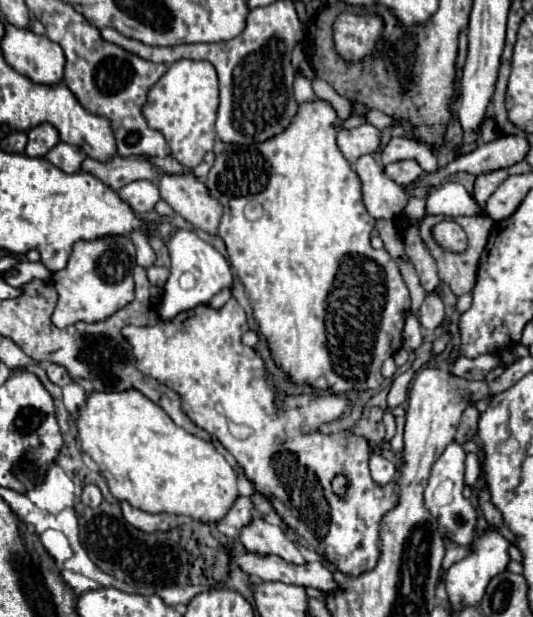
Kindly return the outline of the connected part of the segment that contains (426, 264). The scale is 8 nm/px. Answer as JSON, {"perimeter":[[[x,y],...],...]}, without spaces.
{"perimeter":[[[410,222],[410,226],[406,228],[404,234],[404,250],[408,254],[408,258],[412,260],[418,276],[420,276],[420,284],[424,286],[426,292],[436,290],[436,286],[440,284],[438,280],[438,270],[434,264],[434,258],[430,256],[426,244],[420,240],[418,236],[418,222]]]}

